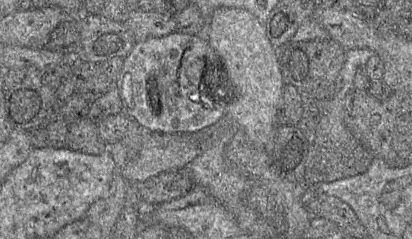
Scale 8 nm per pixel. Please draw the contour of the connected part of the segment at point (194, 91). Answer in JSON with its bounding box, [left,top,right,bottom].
[115,31,225,134]

